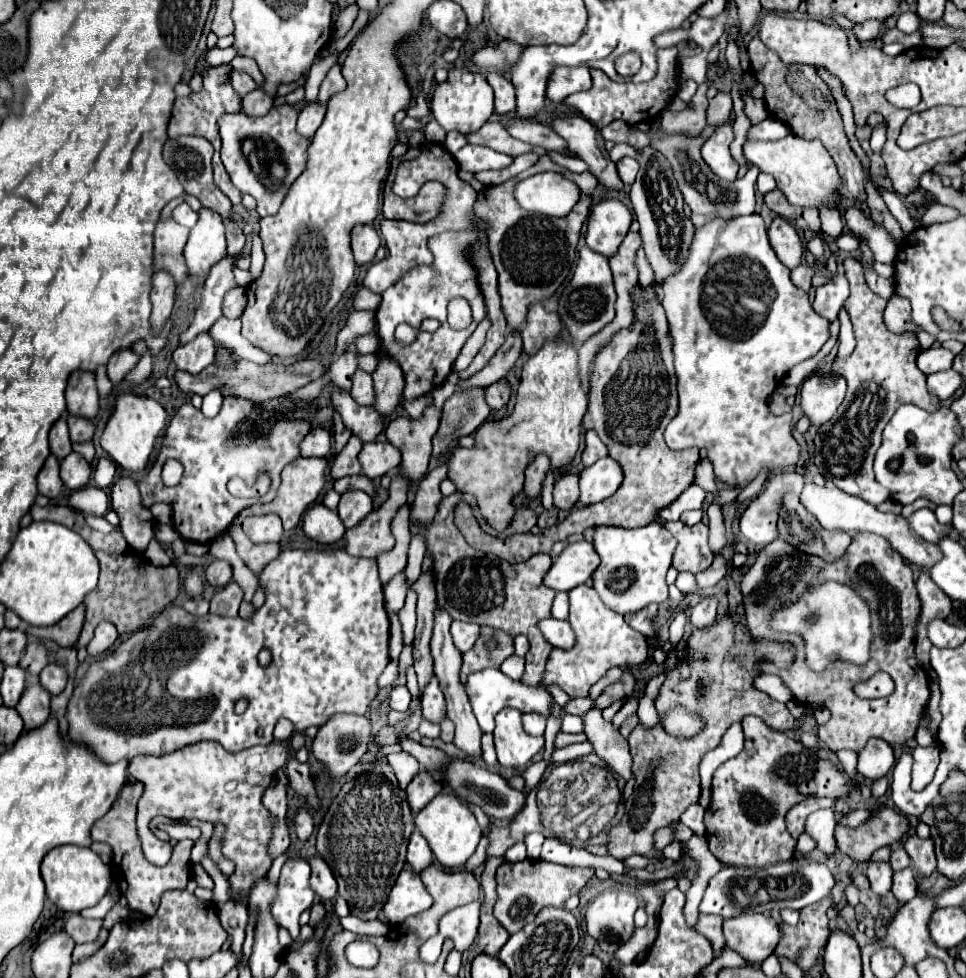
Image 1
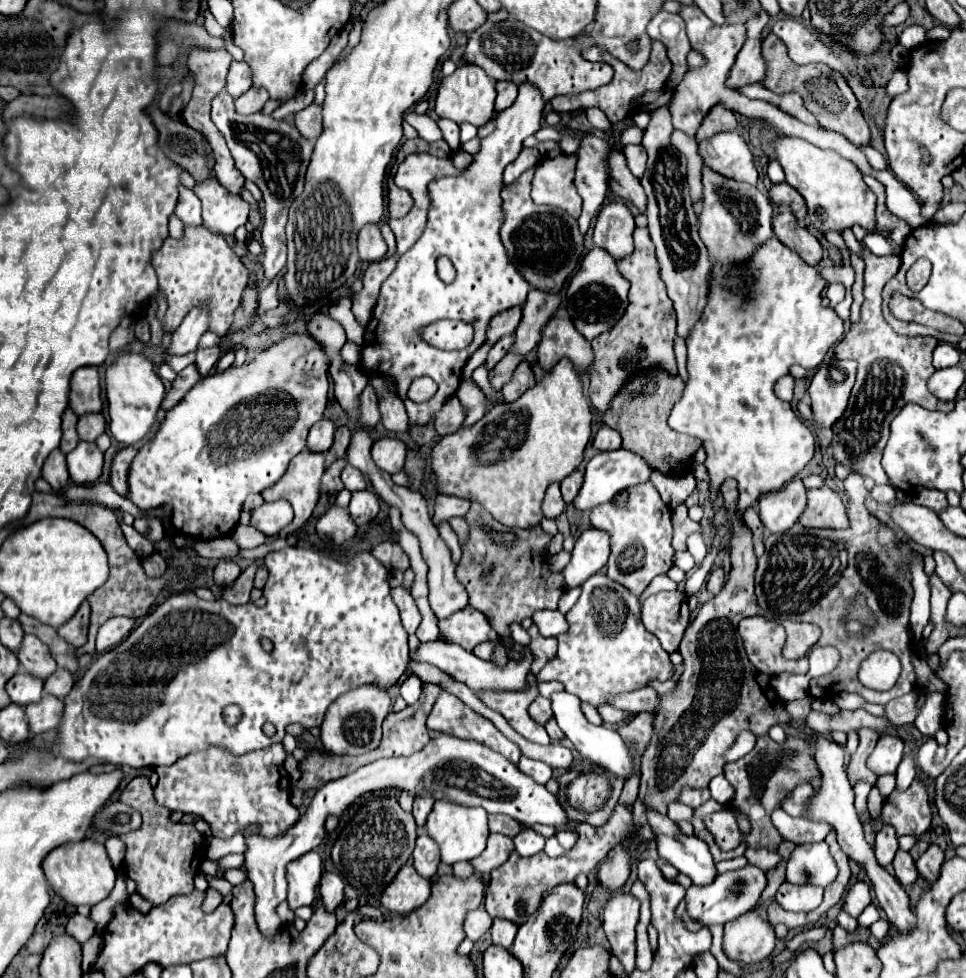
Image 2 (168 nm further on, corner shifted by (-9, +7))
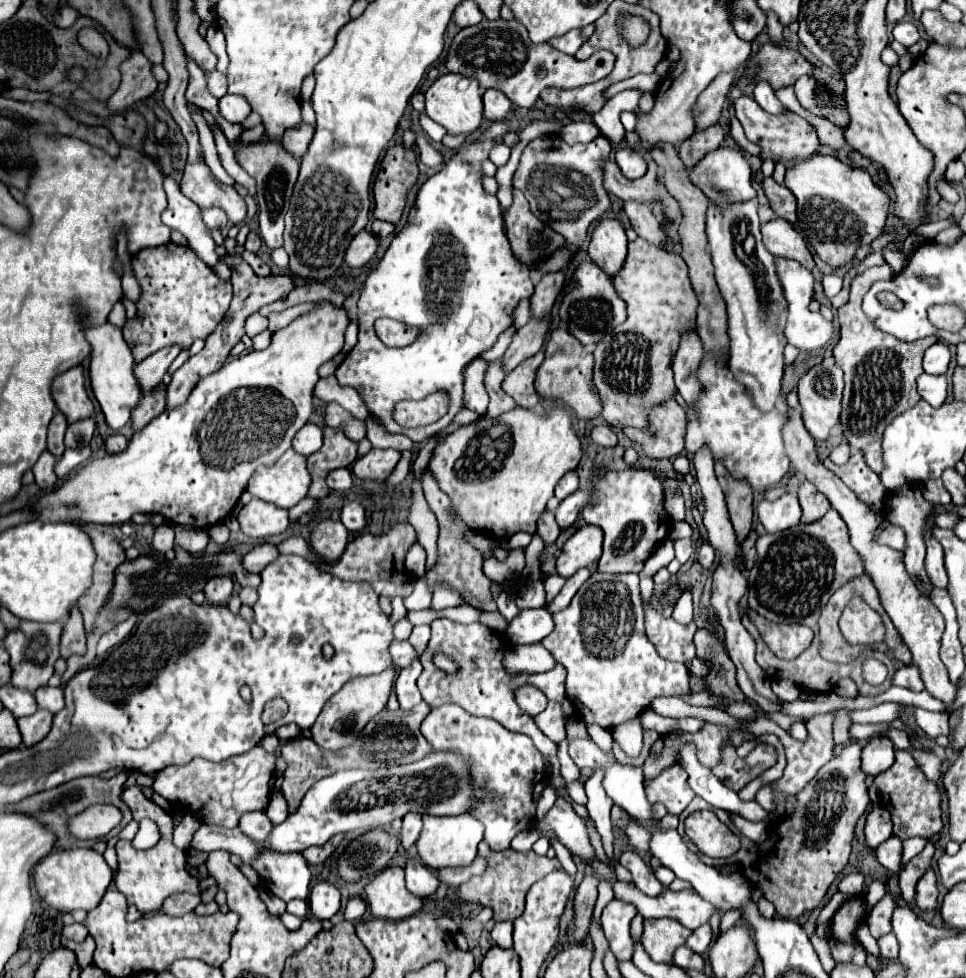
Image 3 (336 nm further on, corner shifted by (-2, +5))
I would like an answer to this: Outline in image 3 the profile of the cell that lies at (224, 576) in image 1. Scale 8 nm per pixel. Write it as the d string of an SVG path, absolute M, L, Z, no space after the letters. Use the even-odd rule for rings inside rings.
M229 575L227 577L213 577L213 579L207 581L207 585L205 585L203 591L205 591L205 597L211 603L215 603L215 605L227 603L227 599L233 593L233 579Z

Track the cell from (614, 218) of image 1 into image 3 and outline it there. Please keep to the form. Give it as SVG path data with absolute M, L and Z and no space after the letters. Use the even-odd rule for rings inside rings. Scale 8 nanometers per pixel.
M601 219L591 233L589 257L607 275L615 275L627 257L627 235L617 219Z

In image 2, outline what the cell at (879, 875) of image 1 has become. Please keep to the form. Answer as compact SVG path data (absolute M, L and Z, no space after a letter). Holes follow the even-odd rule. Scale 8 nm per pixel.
M884 825L878 833L876 833L876 843L874 843L874 855L878 859L880 865L890 865L892 857L898 851L898 835L894 831L894 827Z

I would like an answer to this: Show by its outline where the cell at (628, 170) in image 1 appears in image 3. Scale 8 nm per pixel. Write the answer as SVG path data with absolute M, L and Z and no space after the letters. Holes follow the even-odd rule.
M621 145L617 149L617 165L627 179L643 177L647 171L647 161L627 145Z

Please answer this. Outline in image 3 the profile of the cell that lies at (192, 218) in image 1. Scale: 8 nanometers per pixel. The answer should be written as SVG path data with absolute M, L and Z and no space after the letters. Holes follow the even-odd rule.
M167 177L165 179L165 193L167 193L167 199L169 199L169 205L165 209L165 213L161 215L163 223L169 227L169 229L177 229L181 231L187 241L189 241L189 247L209 265L217 265L219 263L219 255L217 255L217 245L207 229L207 225L203 223L201 219L201 209L191 201L187 199L181 189L179 189L179 183L173 179L173 177Z

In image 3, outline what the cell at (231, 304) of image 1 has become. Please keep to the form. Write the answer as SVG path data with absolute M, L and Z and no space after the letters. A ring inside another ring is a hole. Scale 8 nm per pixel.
M175 243L149 247L139 251L131 265L143 295L137 303L137 319L127 321L123 335L137 363L167 345L179 343L185 349L195 339L207 339L229 309L233 297L231 283L219 279L189 247Z

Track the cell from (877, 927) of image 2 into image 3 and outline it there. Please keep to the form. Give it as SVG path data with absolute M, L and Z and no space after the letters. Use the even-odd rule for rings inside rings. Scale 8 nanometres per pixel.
M893 933L879 937L879 939L877 939L877 945L879 945L879 951L881 951L881 959L885 959L885 961L897 959L899 945L897 945L897 939L895 939Z

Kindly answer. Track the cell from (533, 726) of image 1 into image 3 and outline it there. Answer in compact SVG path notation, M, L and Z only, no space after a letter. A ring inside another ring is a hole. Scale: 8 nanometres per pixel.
M531 685L519 687L515 695L517 695L515 701L517 701L517 705L521 707L521 711L525 711L525 713L531 715L531 717L539 715L539 713L547 707L547 697L545 697L539 689L535 689L535 687L531 687Z

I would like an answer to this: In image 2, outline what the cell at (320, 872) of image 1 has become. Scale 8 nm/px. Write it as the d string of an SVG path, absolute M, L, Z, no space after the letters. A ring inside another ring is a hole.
M324 873L320 881L320 903L326 911L334 913L344 901L344 879L338 873Z

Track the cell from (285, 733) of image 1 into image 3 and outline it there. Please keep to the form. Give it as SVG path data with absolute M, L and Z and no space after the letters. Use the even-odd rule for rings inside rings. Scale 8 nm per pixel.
M283 725L275 731L275 735L281 739L281 741L289 741L289 739L295 739L301 735L301 729L297 725Z

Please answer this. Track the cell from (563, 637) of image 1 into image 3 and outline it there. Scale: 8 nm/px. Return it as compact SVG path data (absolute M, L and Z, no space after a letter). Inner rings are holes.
M545 607L519 611L519 615L507 627L507 635L509 635L513 645L539 643L551 631L553 631L553 619L551 619L551 613Z

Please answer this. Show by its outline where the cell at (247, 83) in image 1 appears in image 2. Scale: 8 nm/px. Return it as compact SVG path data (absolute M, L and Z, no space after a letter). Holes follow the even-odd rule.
M232 61L228 77L226 77L226 91L236 99L242 93L246 93L252 87L252 77L250 69L244 61Z

